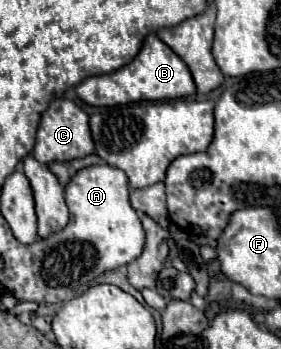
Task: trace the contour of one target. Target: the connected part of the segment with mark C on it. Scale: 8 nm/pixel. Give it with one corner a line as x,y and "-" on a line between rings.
55,98
49,104
49,108
41,114
33,156
39,158
39,162
49,164
49,162
55,162
55,160
67,162
67,160
83,158
83,156
93,154
93,150
95,150
95,144
93,144
93,138
91,138
87,112
83,112
73,100

